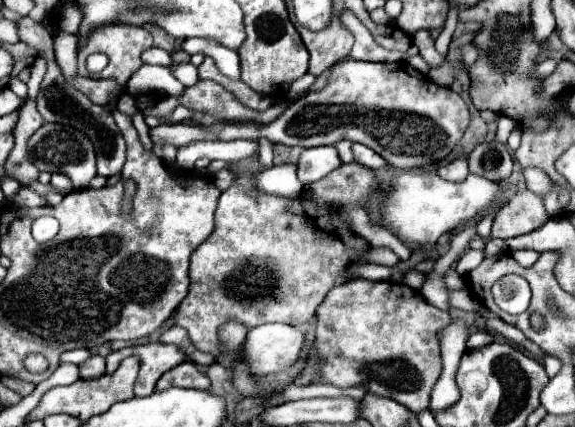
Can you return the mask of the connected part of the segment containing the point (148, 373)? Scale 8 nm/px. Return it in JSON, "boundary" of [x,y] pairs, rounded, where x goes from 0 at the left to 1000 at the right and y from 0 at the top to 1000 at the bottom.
{"boundary":[[[256,803],[238,813],[217,813],[207,822],[197,822],[186,831],[186,874],[197,874],[207,850],[228,831],[242,836],[242,883],[235,892],[235,925],[256,930],[270,916],[273,888],[322,845],[322,831],[304,808],[283,808],[283,803]]]}

